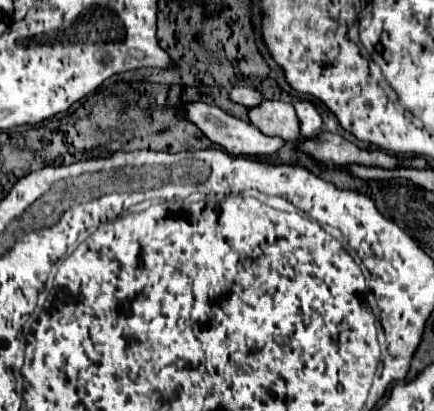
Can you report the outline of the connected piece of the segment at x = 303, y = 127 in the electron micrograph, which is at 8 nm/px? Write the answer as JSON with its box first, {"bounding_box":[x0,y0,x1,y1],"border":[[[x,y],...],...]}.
{"bounding_box":[295,100,321,138],"border":[[[301,100],[301,102],[295,104],[295,112],[297,112],[297,118],[299,118],[301,136],[305,136],[305,138],[315,136],[317,130],[321,128],[321,116],[313,108],[313,104],[307,102],[307,100]]]}

